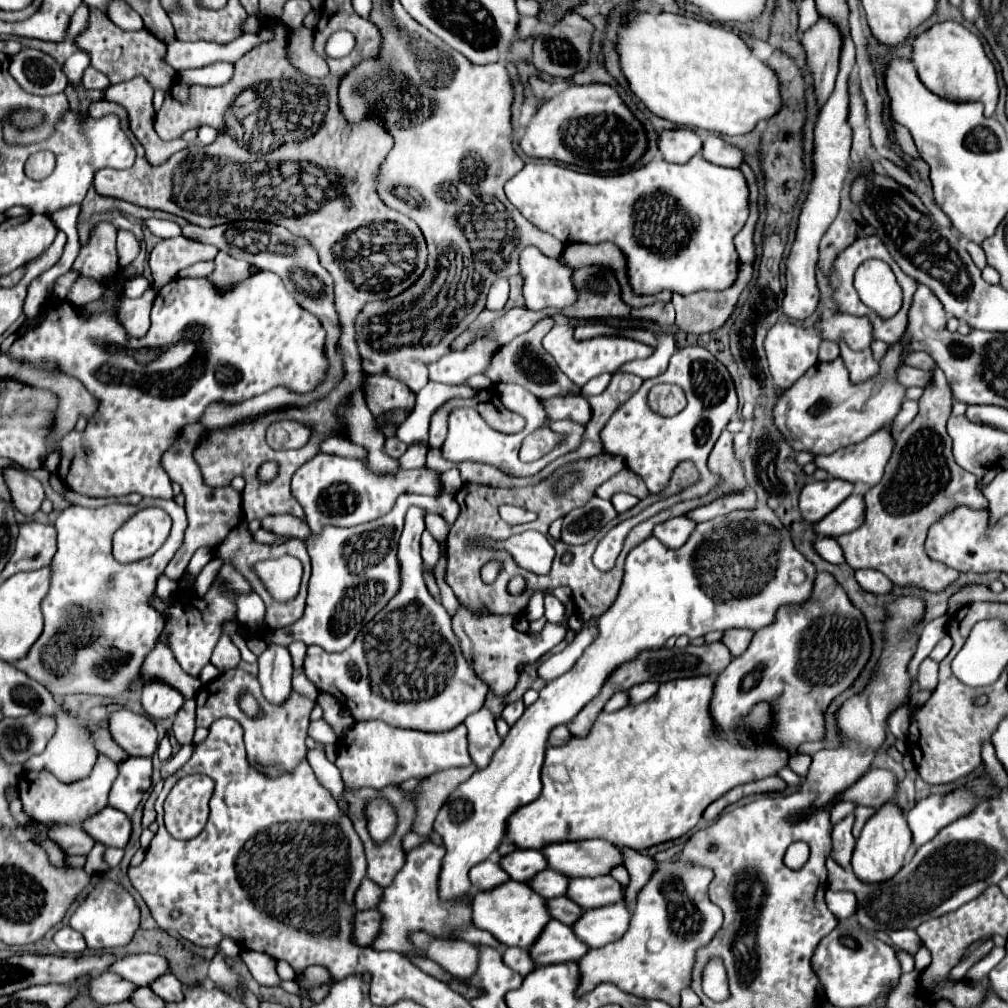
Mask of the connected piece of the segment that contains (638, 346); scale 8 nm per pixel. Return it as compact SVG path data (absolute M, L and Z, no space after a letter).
M557 319L555 327L543 337L543 349L553 355L555 363L559 365L559 369L579 387L583 387L589 379L601 375L601 373L615 373L615 369L619 369L625 361L631 359L641 359L641 357L649 357L653 353L653 347L635 341L635 339L627 339L627 337L619 337L619 335L597 335L593 339L585 339L585 341L577 341L573 337L573 325L567 319Z

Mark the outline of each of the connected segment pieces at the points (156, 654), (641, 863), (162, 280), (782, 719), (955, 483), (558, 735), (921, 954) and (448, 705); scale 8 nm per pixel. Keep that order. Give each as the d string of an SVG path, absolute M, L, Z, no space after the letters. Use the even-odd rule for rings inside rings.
M165 633L155 649L147 655L145 663L143 663L143 677L145 679L159 679L159 681L165 681L167 685L175 687L177 691L181 691L185 695L185 699L193 699L195 693L199 691L201 687L201 681L197 677L191 677L187 675L179 663L175 661L175 655L169 647L169 635Z
M619 847L619 851L623 851L623 863L631 877L631 883L625 887L625 905L629 907L637 899L637 893L641 891L641 887L649 881L649 875L651 875L655 863L649 857L645 857L629 847Z
M183 236L173 238L169 242L161 240L151 251L151 271L153 271L153 287L159 291L171 279L179 275L181 269L199 263L199 261L213 261L215 247L195 242Z
M817 573L811 597L797 605L779 607L775 621L755 631L747 651L735 657L729 663L729 667L723 673L719 673L719 677L715 679L711 715L719 727L727 729L735 727L739 719L745 717L755 703L767 701L775 709L771 737L787 751L795 751L799 743L819 741L823 737L823 711L829 707L835 695L843 693L857 679L869 655L871 637L867 633L863 615L855 611L855 607L851 607L851 601L847 599L845 591L839 587L839 583L835 583L835 579L829 573Z
M939 367L929 369L929 383L919 399L919 413L899 435L895 451L885 467L879 485L865 497L865 525L837 537L845 561L853 569L879 569L897 585L915 585L927 591L943 591L959 577L959 571L931 559L925 553L927 529L935 519L957 505L987 507L987 499L977 489L977 479L953 459L953 443L945 429L951 415L953 395Z
M557 725L555 729L551 729L549 739L547 739L547 745L563 745L563 743L565 743L569 737L571 737L571 733L567 731L567 727Z
M921 947L914 955L916 969L921 972L931 963L931 954L926 947Z
M411 505L405 515L405 529L399 539L401 589L397 593L398 606L388 603L378 613L385 614L385 617L377 615L367 623L357 635L355 643L341 653L327 653L317 645L311 645L307 649L305 665L303 665L307 679L313 681L319 691L333 695L343 707L347 707L355 721L377 719L393 727L421 729L421 731L447 731L463 723L463 719L469 713L483 707L487 685L475 675L475 671L471 671L463 655L459 655L459 645L457 645L457 639L453 639L451 625L449 625L449 613L443 609L441 603L437 603L431 597L421 575L423 559L419 555L419 539L425 529L425 521L423 521L425 513L427 513L425 509ZM391 611L395 611L393 613L395 617L391 619L397 625L395 623L389 625L389 639L385 641L385 633L373 635L373 625L377 621L379 623L385 621L387 614ZM367 667L369 667L371 679L367 679ZM377 667L379 667L379 673L375 673ZM375 675L379 675L381 681L387 679L389 687L383 689L381 685L375 685L373 681Z

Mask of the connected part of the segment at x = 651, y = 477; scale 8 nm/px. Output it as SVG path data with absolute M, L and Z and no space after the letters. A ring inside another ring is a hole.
M683 347L675 351L665 373L653 379L645 379L639 391L615 409L615 413L601 429L603 451L609 455L625 457L629 469L635 471L645 481L649 491L661 491L669 483L673 467L679 461L689 459L695 463L701 475L697 483L697 497L701 497L719 481L707 469L707 457L717 437L735 415L735 411L737 411L737 395L733 379L725 369L725 365L719 363L703 347ZM657 383L675 383L685 391L687 407L679 415L655 417L655 413L647 407L647 391Z

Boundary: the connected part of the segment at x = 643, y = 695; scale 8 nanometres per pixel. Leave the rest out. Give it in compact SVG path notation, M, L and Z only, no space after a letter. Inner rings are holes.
M647 681L643 683L643 685L631 687L631 689L627 691L627 697L629 697L629 703L631 703L631 705L637 705L637 703L647 701L655 691L657 691L657 685L655 685L653 681Z

